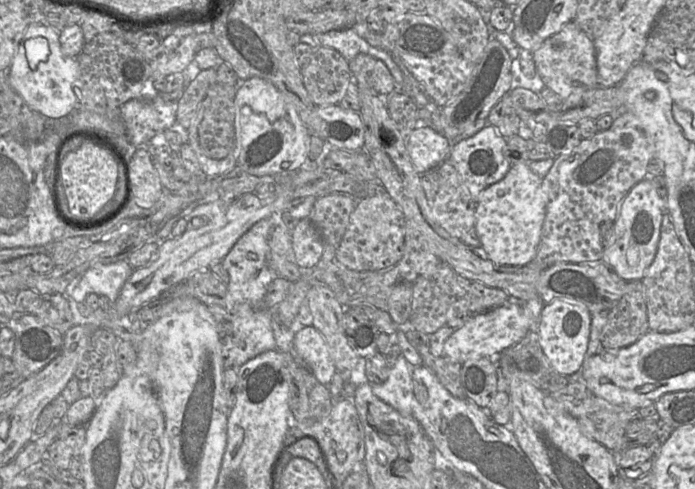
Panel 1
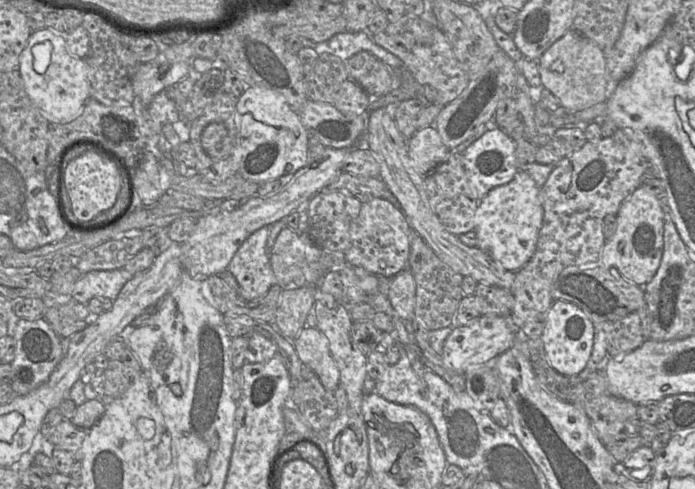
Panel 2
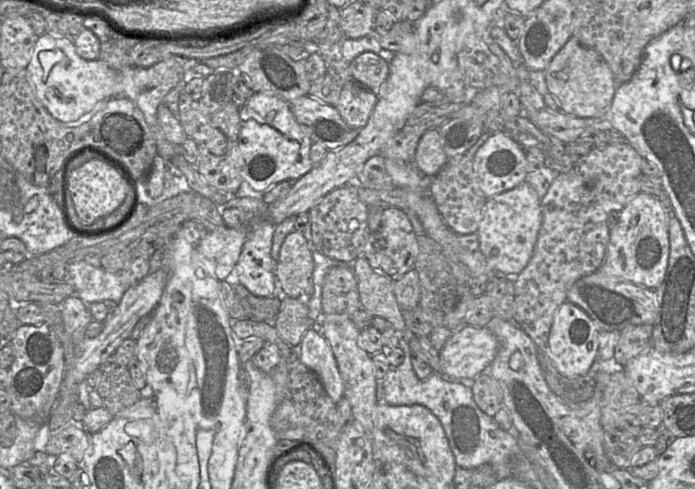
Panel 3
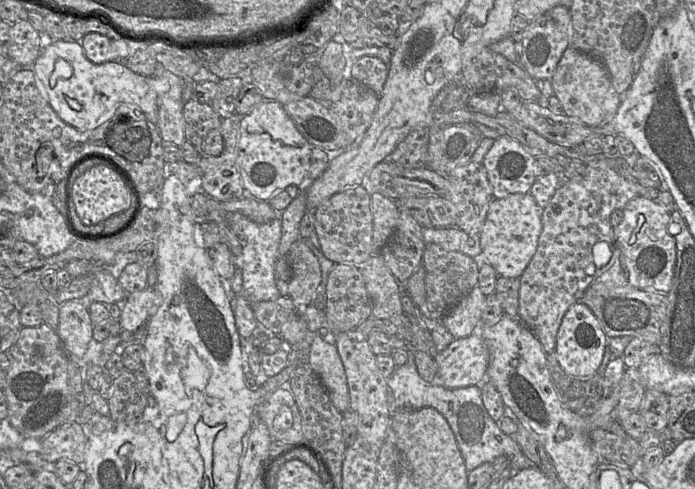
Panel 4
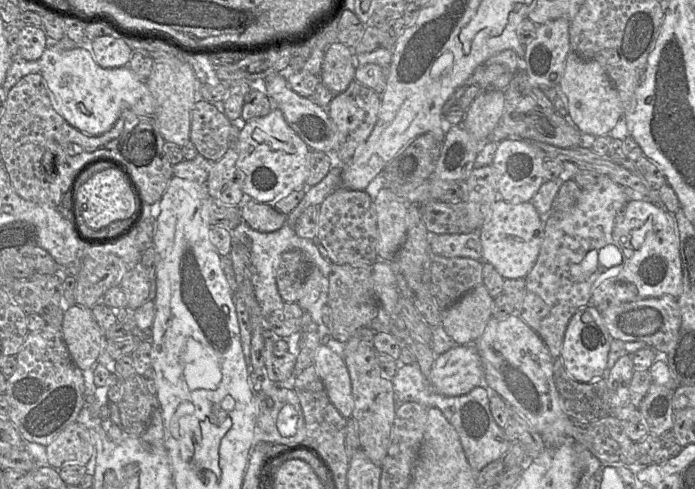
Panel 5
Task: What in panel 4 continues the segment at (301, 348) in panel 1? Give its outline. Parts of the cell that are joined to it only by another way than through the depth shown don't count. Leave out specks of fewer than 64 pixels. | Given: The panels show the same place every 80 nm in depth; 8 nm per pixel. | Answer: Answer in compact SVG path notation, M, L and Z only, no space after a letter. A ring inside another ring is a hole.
M315 334L310 344L308 362L324 385L331 402L344 413L350 408L350 396L343 363L335 345Z

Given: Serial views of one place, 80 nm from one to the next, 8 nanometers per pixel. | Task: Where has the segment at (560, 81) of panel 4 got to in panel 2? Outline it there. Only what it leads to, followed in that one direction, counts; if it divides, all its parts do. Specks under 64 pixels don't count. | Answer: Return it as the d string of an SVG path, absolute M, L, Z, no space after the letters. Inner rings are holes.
M574 29L557 40L537 61L542 86L556 96L569 112L585 110L608 101L611 84L607 62L601 48Z

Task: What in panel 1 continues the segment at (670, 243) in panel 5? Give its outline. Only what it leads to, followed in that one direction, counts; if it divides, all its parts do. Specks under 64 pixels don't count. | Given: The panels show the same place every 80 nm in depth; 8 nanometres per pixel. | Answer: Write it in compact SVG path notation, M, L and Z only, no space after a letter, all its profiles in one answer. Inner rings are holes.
M649 177L637 183L620 203L612 234L605 242L601 260L624 281L641 281L653 262L664 212L661 199Z

